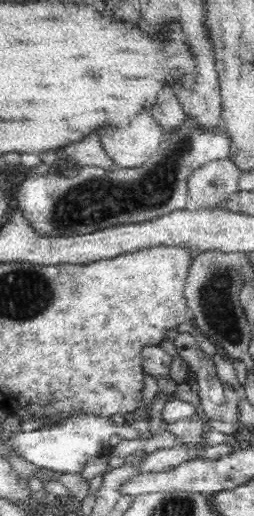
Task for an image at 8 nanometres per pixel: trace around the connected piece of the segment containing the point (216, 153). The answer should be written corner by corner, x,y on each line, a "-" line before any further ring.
185,114
178,126
163,134
159,152
153,154
141,168
106,173
97,167
82,167
70,178
51,173
44,177
30,175
18,190
18,206
41,236
44,234
51,238
92,234
112,226
146,222
170,214
171,211
184,210
188,198
188,178
205,163
227,159
231,159
230,135
223,124
210,129
200,125
192,115

